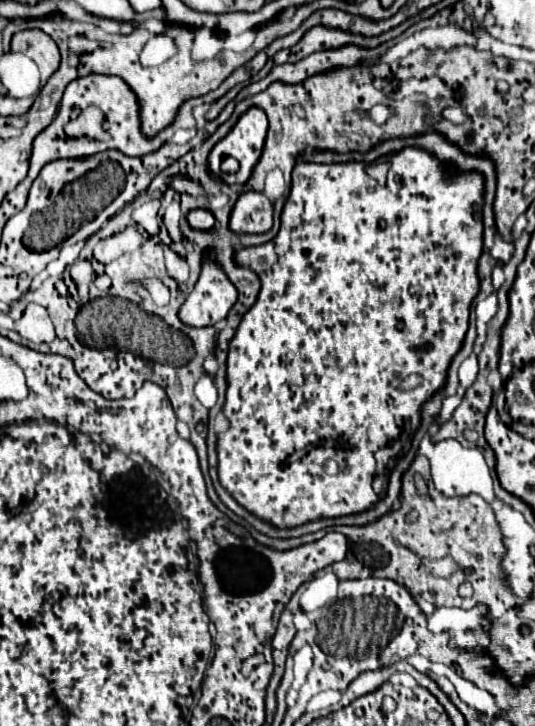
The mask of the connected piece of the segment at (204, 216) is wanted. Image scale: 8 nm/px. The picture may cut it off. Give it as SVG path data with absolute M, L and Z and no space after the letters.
M207 210L189 212L187 222L191 228L197 228L197 230L211 230L211 226L215 224L215 220L211 218L211 212L207 212Z

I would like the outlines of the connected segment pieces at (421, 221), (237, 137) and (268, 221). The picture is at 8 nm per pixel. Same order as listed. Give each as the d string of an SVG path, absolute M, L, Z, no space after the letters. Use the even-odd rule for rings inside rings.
M405 146L397 152L391 152L391 168L383 186L375 178L371 178L355 160L335 164L297 162L297 166L293 168L291 192L283 206L281 228L277 236L267 244L243 248L235 256L241 266L249 266L257 272L261 280L261 292L249 312L241 318L241 324L227 352L227 394L223 414L229 420L229 430L217 434L217 472L221 486L247 512L283 530L297 528L321 518L361 514L375 502L379 502L379 494L375 494L373 490L373 480L377 478L377 460L373 454L381 448L391 446L401 436L413 436L419 430L421 408L437 390L445 386L451 360L461 350L467 334L469 308L473 298L479 294L477 262L483 254L483 180L485 178L481 172L457 170L449 162L439 160L435 154L415 146ZM411 374L417 374L421 378L419 386L403 388L403 380ZM331 460L337 462L337 474L327 474L327 462Z
M253 106L247 112L243 112L237 124L229 130L229 134L223 140L219 140L209 154L209 168L213 170L213 174L217 174L221 180L235 178L235 184L243 184L243 180L249 178L255 162L261 156L267 126L269 122L261 108ZM223 156L233 156L239 160L239 170L235 174L223 174L219 170Z
M243 192L229 216L229 230L235 234L259 234L273 226L273 204L263 192Z

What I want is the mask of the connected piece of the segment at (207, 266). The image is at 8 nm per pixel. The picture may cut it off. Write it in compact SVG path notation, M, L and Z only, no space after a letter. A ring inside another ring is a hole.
M209 258L201 266L201 276L199 276L193 292L187 296L187 300L179 308L179 320L187 326L197 326L197 328L199 326L215 326L217 322L225 320L225 314L231 310L235 300L237 300L237 288L229 282L229 278L221 270L221 266Z

